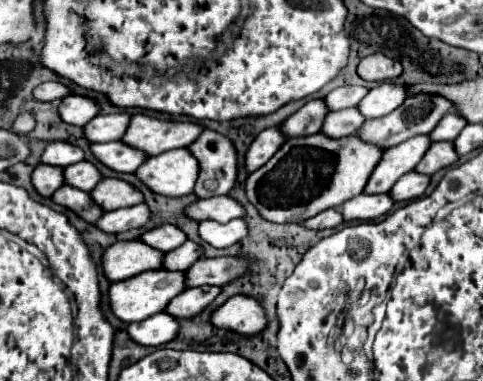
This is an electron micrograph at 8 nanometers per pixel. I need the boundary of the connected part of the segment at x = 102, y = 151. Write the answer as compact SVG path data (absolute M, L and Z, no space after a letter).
M106 142L106 144L92 144L90 152L98 162L102 162L106 168L120 172L120 174L132 174L146 156L140 150L134 150L122 142Z

